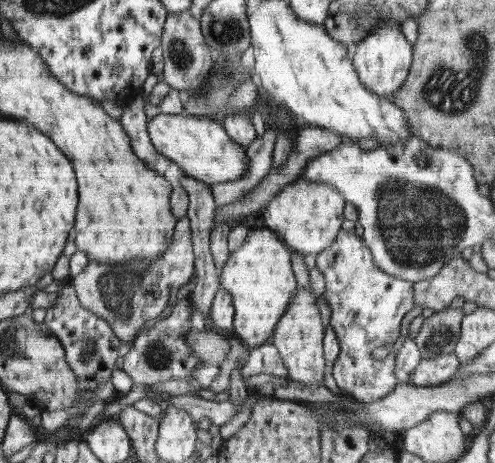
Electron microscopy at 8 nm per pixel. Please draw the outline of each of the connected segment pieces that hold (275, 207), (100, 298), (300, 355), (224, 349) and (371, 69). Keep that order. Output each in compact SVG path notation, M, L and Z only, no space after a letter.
M300 178L272 197L262 216L264 224L274 231L287 247L292 247L304 256L318 255L337 240L337 234L345 220L345 204L344 196L336 188Z
M188 216L178 219L170 248L158 259L137 259L126 263L90 262L72 284L81 305L110 323L110 328L120 342L128 343L136 338L141 326L166 308L172 298L172 288L181 288L195 274L192 229Z
M296 288L294 296L290 298L288 310L282 314L273 332L272 344L279 351L290 374L290 380L301 382L302 386L322 382L325 369L329 368L323 353L324 326L315 300L314 295L307 288Z
M192 328L192 331L186 331L186 345L190 346L192 353L203 362L210 361L217 365L226 359L230 351L228 340L212 330L202 331Z
M384 20L376 24L370 34L358 42L351 52L354 68L362 81L362 84L382 98L392 99L392 94L402 88L410 72L413 59L413 45L406 40L401 30L401 25L394 20Z

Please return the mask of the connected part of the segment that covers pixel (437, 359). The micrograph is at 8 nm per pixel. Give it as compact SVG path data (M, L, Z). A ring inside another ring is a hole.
M450 351L450 354L421 358L414 372L410 374L408 383L415 384L418 387L441 385L454 377L460 366L457 354L452 351Z

